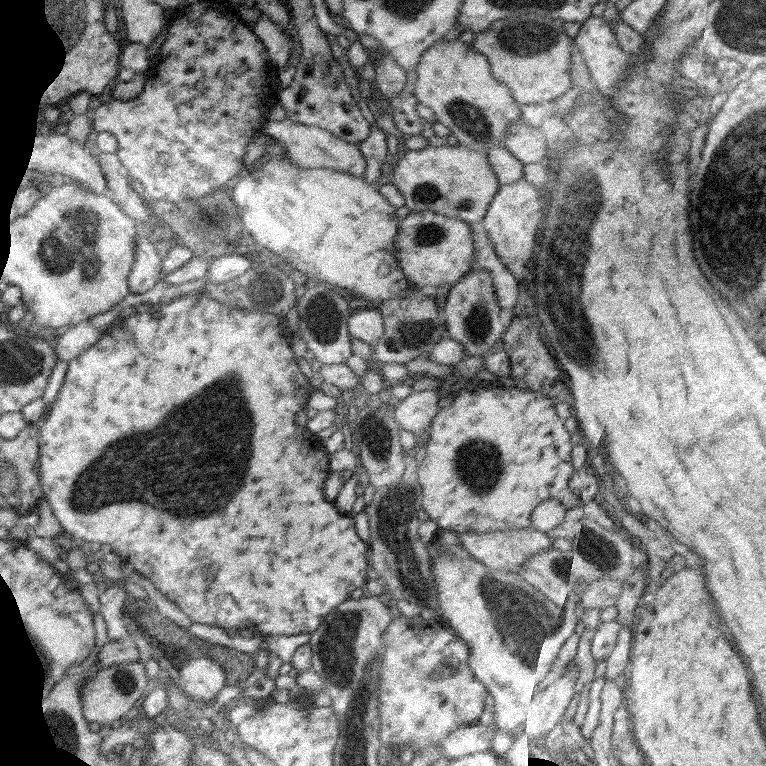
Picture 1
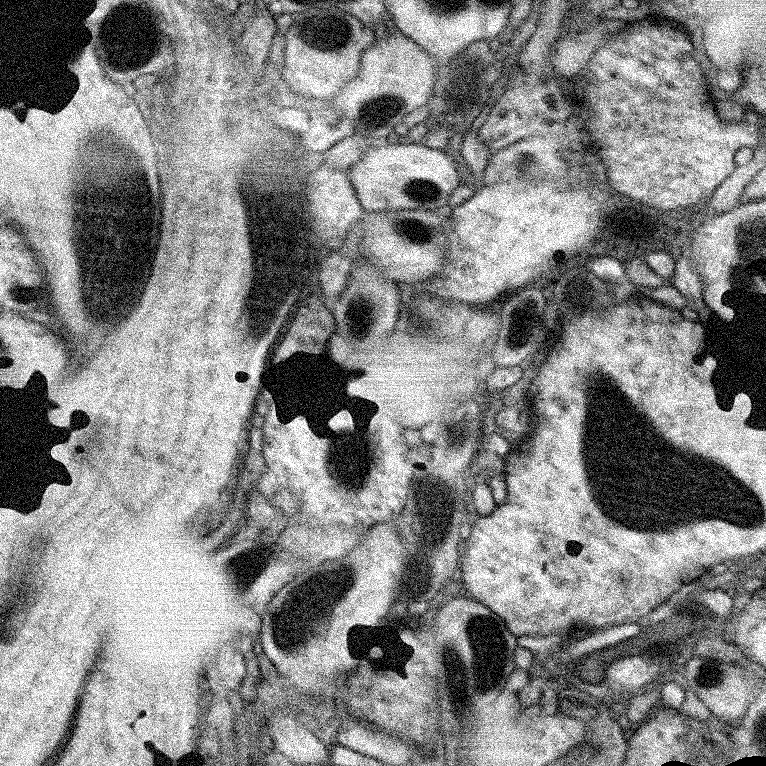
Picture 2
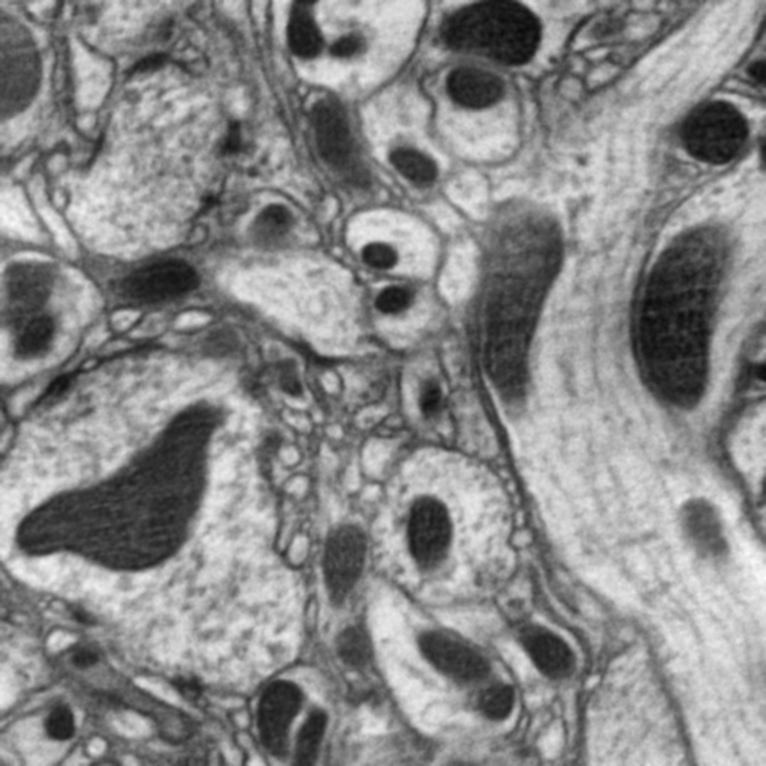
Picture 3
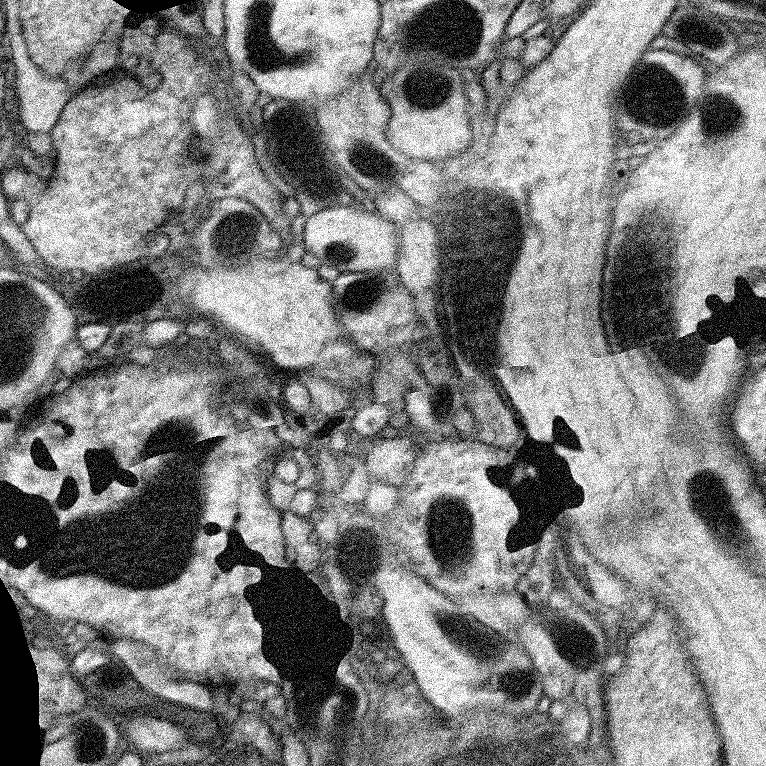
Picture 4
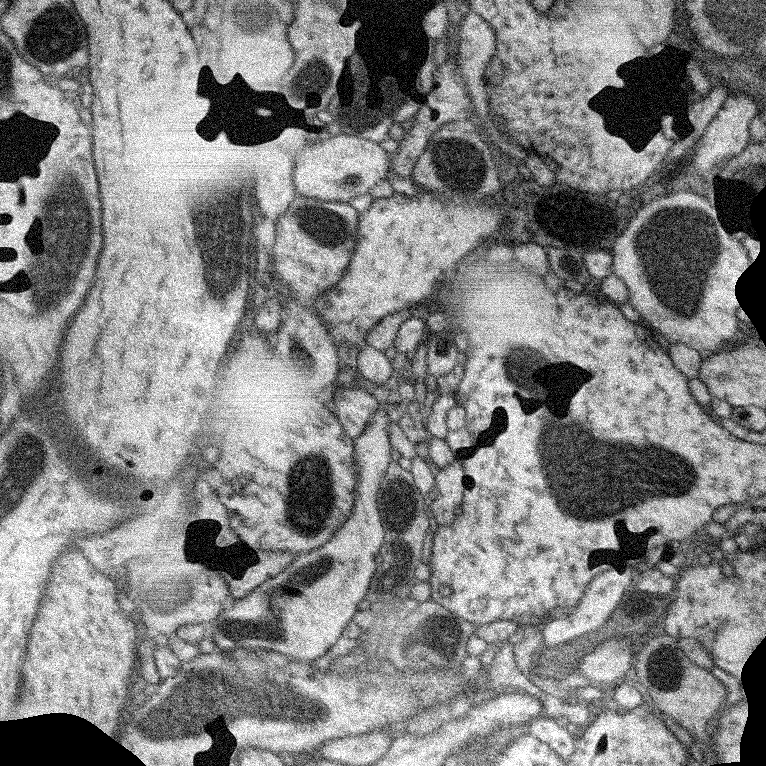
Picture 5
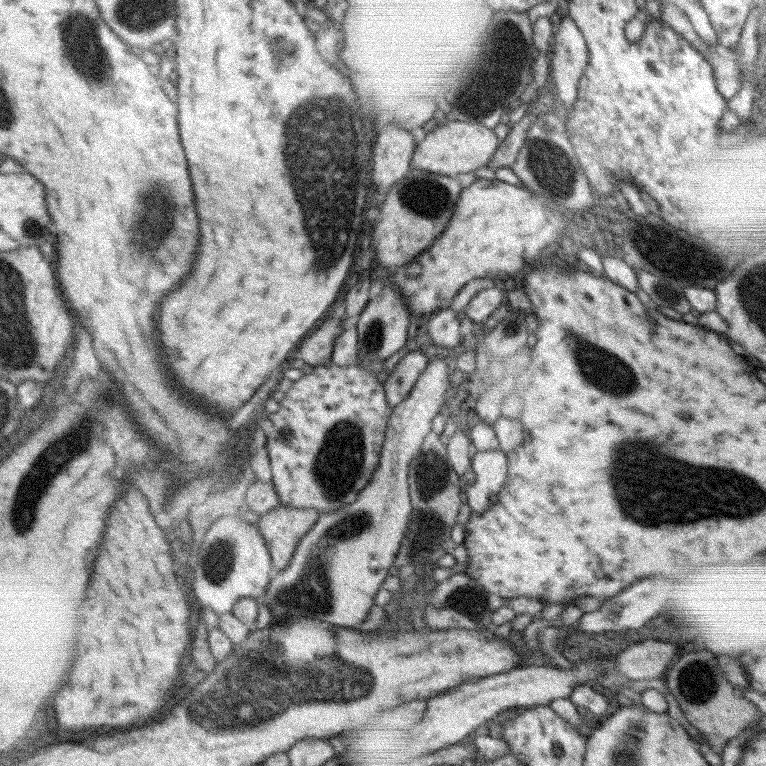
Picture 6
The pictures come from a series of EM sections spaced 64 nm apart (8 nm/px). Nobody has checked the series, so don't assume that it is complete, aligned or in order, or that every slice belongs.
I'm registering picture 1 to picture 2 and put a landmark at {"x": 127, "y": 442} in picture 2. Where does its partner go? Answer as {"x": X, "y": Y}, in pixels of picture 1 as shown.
{"x": 723, "y": 434}

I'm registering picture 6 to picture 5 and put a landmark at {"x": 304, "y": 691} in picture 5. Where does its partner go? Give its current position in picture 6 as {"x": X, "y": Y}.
{"x": 350, "y": 662}

